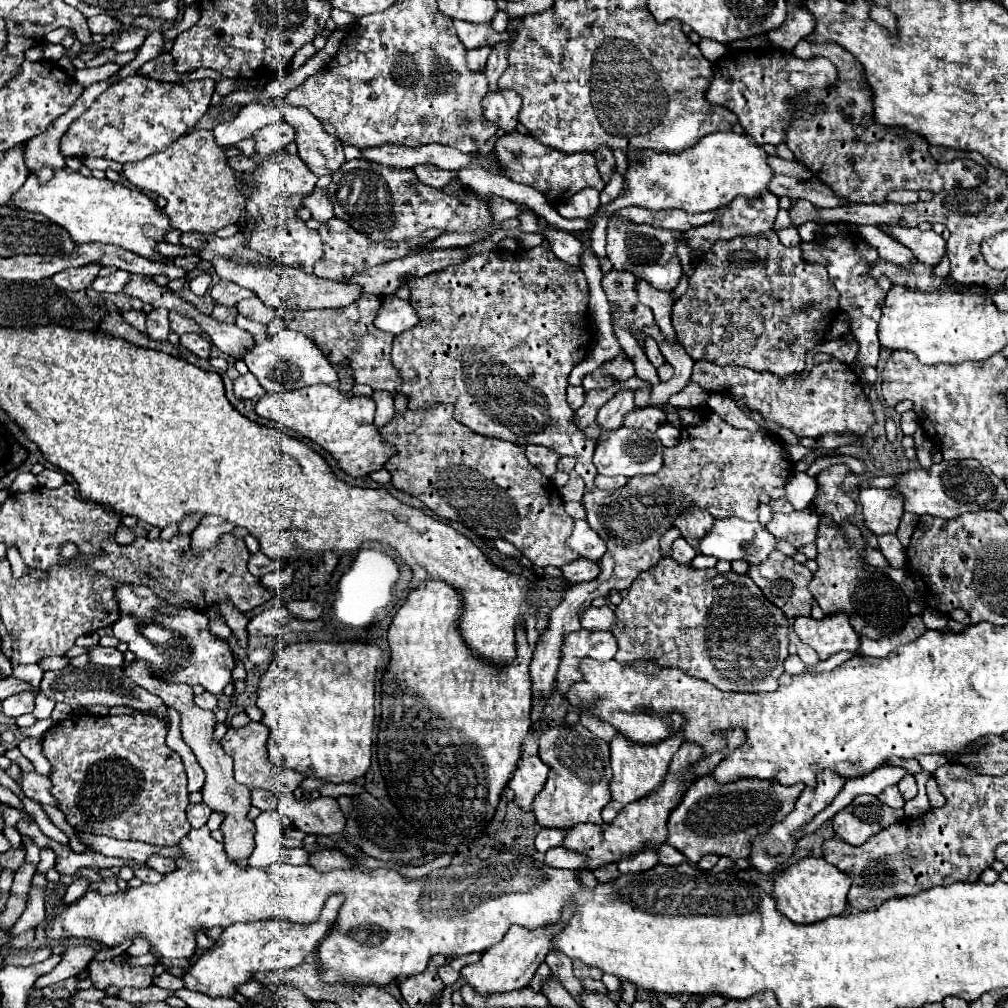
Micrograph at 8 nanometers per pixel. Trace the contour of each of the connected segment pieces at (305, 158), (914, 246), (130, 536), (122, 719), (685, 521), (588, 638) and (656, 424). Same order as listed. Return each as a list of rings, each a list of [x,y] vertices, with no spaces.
[[[285,99],[279,101],[287,123],[295,129],[295,143],[299,147],[301,161],[317,175],[333,175],[345,163],[341,141],[327,135],[313,113],[305,107],[293,107]]]
[[[889,225],[893,237],[909,247],[915,255],[917,261],[929,263],[929,265],[939,265],[945,251],[947,251],[946,241],[933,230],[919,231],[919,229],[909,229],[901,225]]]
[[[116,513],[117,518],[119,519],[119,526],[115,539],[120,545],[129,545],[135,539],[135,534],[132,531],[129,531],[125,525],[122,523],[121,515]]]
[[[81,713],[81,717],[71,715],[65,721],[55,723],[51,729],[47,729],[47,733],[43,735],[43,753],[49,757],[51,763],[51,789],[53,789],[53,797],[57,801],[57,807],[65,813],[65,821],[81,833],[101,833],[107,837],[115,837],[115,839],[131,839],[131,841],[145,841],[151,845],[163,845],[163,847],[171,847],[171,845],[179,845],[179,841],[189,833],[191,825],[185,817],[185,807],[189,805],[189,797],[187,797],[187,775],[185,775],[185,767],[181,757],[171,751],[165,745],[165,737],[167,737],[167,727],[163,721],[151,717],[151,715],[111,715],[111,717],[93,717],[93,715],[85,715]]]
[[[689,509],[689,513],[681,513],[681,517],[675,521],[681,535],[693,543],[697,543],[711,529],[711,525],[713,517],[709,517],[709,513],[701,513],[701,509]]]
[[[579,629],[575,633],[565,635],[563,647],[561,647],[561,665],[557,669],[557,687],[555,691],[567,699],[569,687],[577,681],[583,681],[579,673],[581,659],[597,659],[597,661],[609,661],[613,659],[617,651],[617,641],[611,631],[601,633],[589,633],[585,629]]]
[[[647,407],[647,409],[633,409],[625,415],[625,427],[643,427],[649,431],[657,431],[661,425],[665,425],[665,413],[659,407]]]

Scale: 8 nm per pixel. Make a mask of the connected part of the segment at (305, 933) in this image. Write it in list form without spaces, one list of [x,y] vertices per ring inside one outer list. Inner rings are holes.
[[[333,895],[325,901],[323,911],[315,923],[301,925],[285,921],[283,917],[269,921],[251,921],[251,923],[233,923],[225,927],[217,943],[203,953],[203,957],[191,965],[185,973],[185,987],[191,991],[203,991],[209,997],[231,997],[237,985],[251,981],[251,975],[257,971],[275,971],[275,969],[293,969],[305,961],[309,953],[317,949],[327,931],[337,921],[337,911],[343,905],[343,895]]]

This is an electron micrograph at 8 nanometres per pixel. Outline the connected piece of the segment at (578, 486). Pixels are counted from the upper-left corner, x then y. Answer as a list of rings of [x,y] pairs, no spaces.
[[[571,471],[567,485],[561,489],[561,497],[563,501],[581,501],[583,489],[585,489],[585,483],[581,481],[581,477],[575,471]]]

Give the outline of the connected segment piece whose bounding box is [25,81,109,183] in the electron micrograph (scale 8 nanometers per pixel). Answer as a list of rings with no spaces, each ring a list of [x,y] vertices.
[[[109,81],[93,83],[91,87],[87,87],[83,91],[83,95],[75,101],[75,105],[69,107],[67,113],[63,113],[61,117],[57,117],[57,121],[53,121],[53,125],[49,125],[49,129],[45,129],[45,133],[41,133],[41,135],[33,137],[31,141],[27,141],[25,163],[27,163],[29,171],[37,173],[37,177],[39,177],[41,183],[45,183],[45,181],[51,179],[53,169],[65,167],[65,157],[59,153],[59,139],[69,129],[69,125],[83,111],[87,111],[89,105],[95,101],[95,97],[99,93],[103,93],[107,87],[109,87]]]

